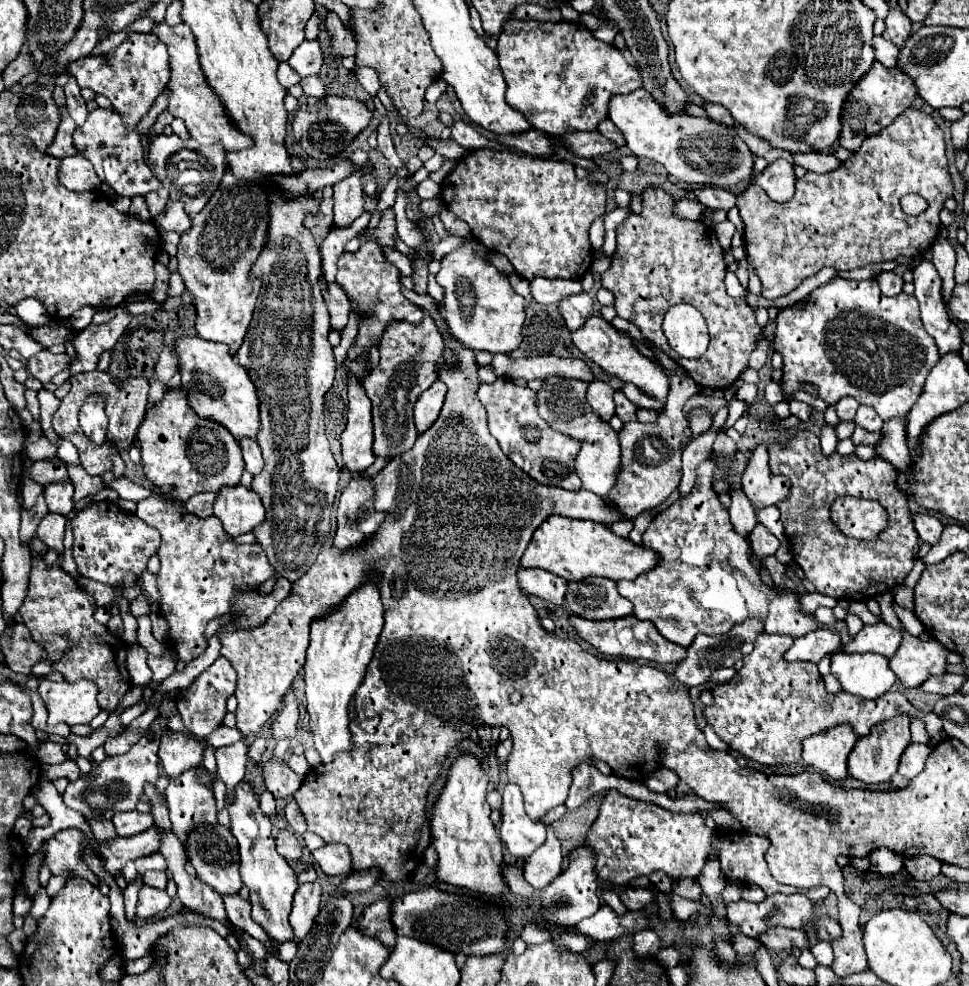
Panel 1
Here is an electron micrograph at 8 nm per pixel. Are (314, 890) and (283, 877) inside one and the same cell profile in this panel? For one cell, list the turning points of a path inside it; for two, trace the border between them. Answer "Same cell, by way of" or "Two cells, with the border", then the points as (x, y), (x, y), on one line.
Two cells, with the border (295, 939), (294, 931), (290, 926), (288, 918), (292, 911), (294, 894), (299, 886)

